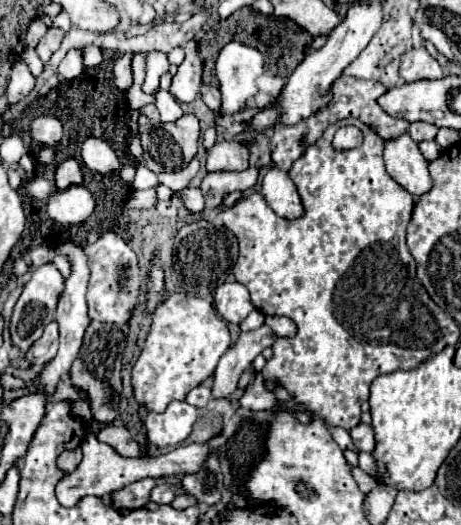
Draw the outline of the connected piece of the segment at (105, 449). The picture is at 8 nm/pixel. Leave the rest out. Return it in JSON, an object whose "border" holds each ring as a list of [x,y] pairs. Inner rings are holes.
{"border":[[[87,433],[83,443],[83,461],[79,463],[79,467],[73,473],[65,473],[65,477],[59,481],[59,485],[55,487],[57,493],[57,501],[63,507],[73,507],[77,505],[79,499],[87,497],[87,495],[95,495],[95,497],[103,497],[109,495],[133,481],[145,479],[145,477],[173,477],[173,475],[187,475],[187,473],[197,473],[203,463],[207,461],[209,455],[215,453],[215,447],[207,441],[207,443],[191,443],[191,445],[181,445],[165,455],[159,457],[137,457],[137,459],[129,459],[129,457],[121,457],[115,449],[111,449],[109,445],[97,441],[97,437],[93,433]]]}

